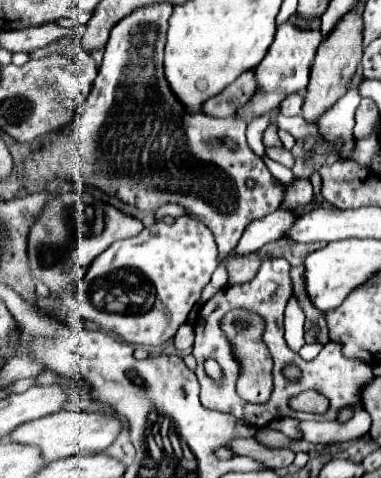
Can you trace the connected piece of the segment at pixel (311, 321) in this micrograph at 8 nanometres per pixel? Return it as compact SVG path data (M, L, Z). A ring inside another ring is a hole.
M303 285L299 289L293 289L293 297L299 301L299 305L301 305L303 313L305 313L305 341L307 343L313 343L313 341L327 343L329 339L327 339L327 323L325 323L325 317L323 317L321 311L317 311L311 305L311 301L309 301Z

